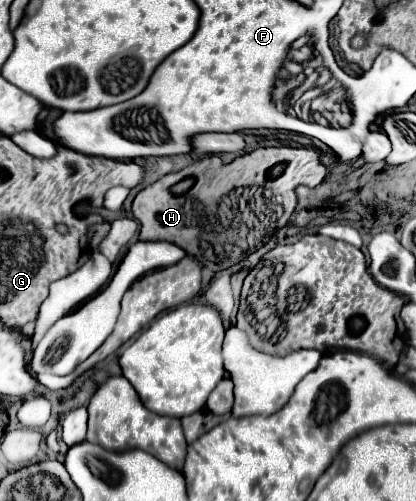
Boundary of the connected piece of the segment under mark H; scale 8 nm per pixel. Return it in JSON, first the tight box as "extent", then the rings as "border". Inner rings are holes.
{"extent":[132,148,326,272],"border":[[[260,148],[229,164],[224,164],[217,155],[206,155],[200,160],[204,160],[202,164],[208,168],[208,176],[204,174],[206,170],[202,170],[200,184],[196,184],[202,190],[182,190],[182,176],[186,176],[184,168],[178,174],[180,178],[174,178],[176,174],[168,174],[140,190],[132,202],[132,212],[142,224],[140,240],[168,240],[178,244],[212,272],[230,268],[244,260],[264,244],[264,236],[268,242],[268,212],[282,210],[282,216],[288,220],[298,202],[296,188],[302,184],[316,188],[326,176],[326,168],[320,164],[320,158],[312,148]],[[276,164],[286,164],[286,170],[282,176],[272,178],[270,168]],[[210,176],[214,176],[214,180],[208,180]],[[264,188],[272,190],[272,198],[266,200],[266,208]]]}

